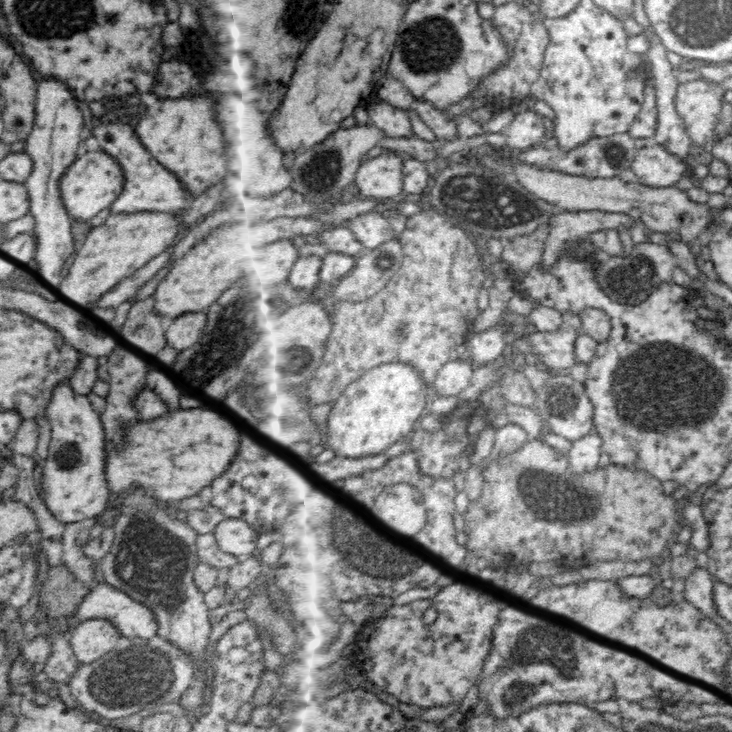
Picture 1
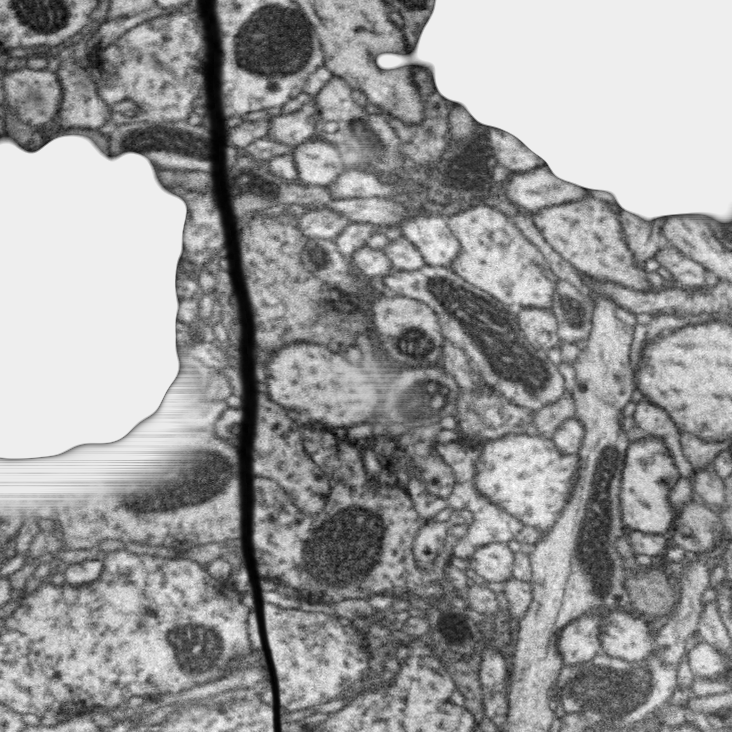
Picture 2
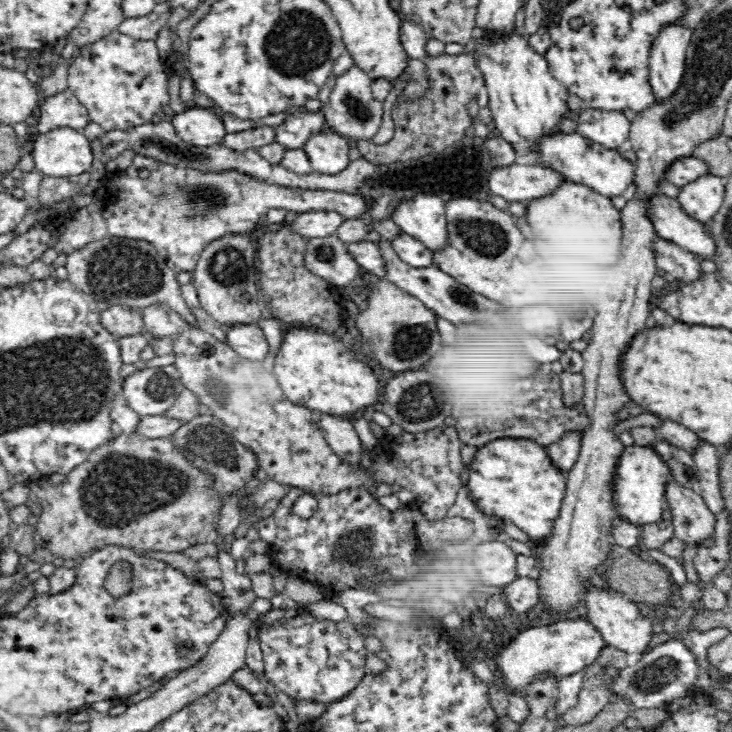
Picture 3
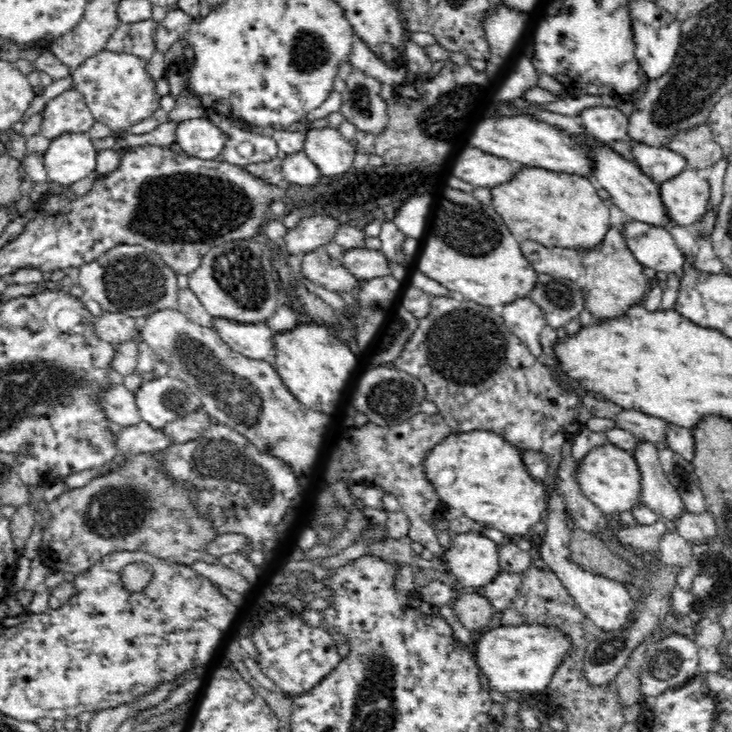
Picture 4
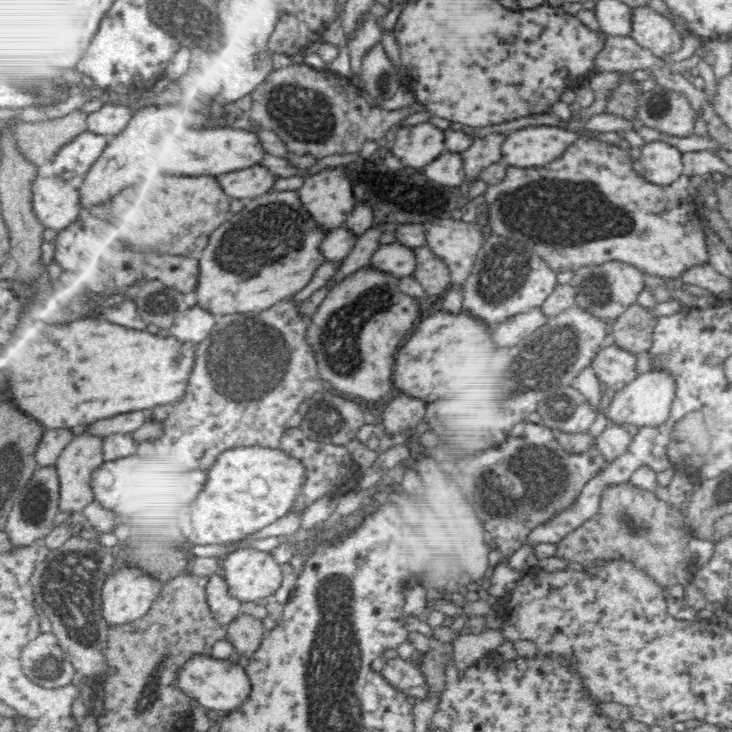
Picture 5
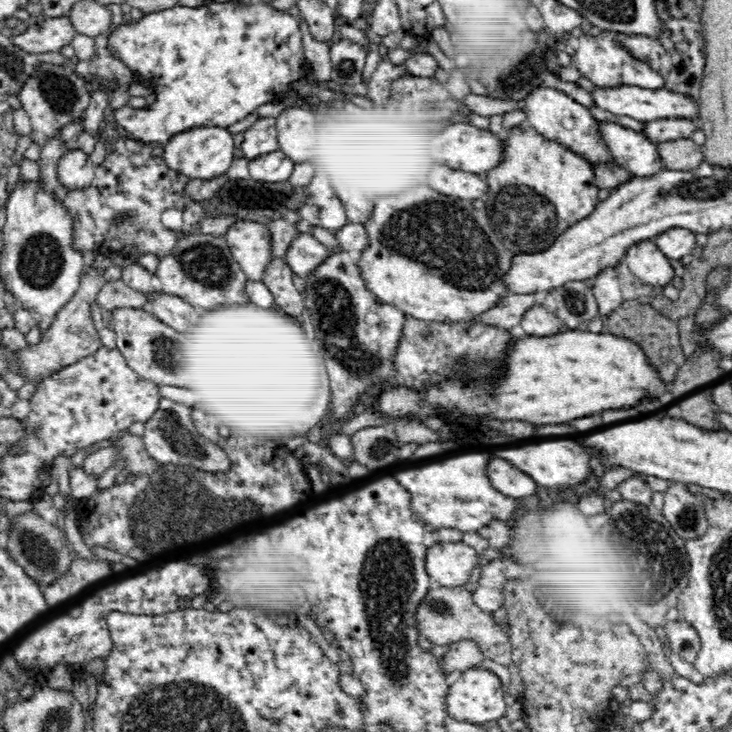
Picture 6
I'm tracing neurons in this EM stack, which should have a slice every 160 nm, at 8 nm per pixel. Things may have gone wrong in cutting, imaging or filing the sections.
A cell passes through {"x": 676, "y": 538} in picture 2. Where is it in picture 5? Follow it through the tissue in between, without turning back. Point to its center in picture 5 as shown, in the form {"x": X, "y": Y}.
{"x": 73, "y": 466}

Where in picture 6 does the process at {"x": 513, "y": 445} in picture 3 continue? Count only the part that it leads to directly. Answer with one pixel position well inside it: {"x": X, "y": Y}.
{"x": 447, "y": 474}

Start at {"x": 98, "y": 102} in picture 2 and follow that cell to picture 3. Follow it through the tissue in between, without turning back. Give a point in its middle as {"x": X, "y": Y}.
{"x": 62, "y": 110}

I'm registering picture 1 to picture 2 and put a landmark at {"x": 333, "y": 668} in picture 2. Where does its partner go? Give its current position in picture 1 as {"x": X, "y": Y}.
{"x": 397, "y": 658}

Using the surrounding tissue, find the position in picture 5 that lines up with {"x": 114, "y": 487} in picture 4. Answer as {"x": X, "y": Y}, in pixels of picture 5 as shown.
{"x": 621, "y": 488}

